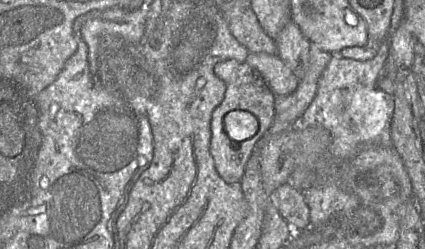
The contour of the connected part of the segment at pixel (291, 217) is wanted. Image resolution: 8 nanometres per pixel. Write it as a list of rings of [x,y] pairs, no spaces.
[[[286,182],[270,194],[270,200],[295,232],[302,231],[309,226],[309,208],[301,191]]]

